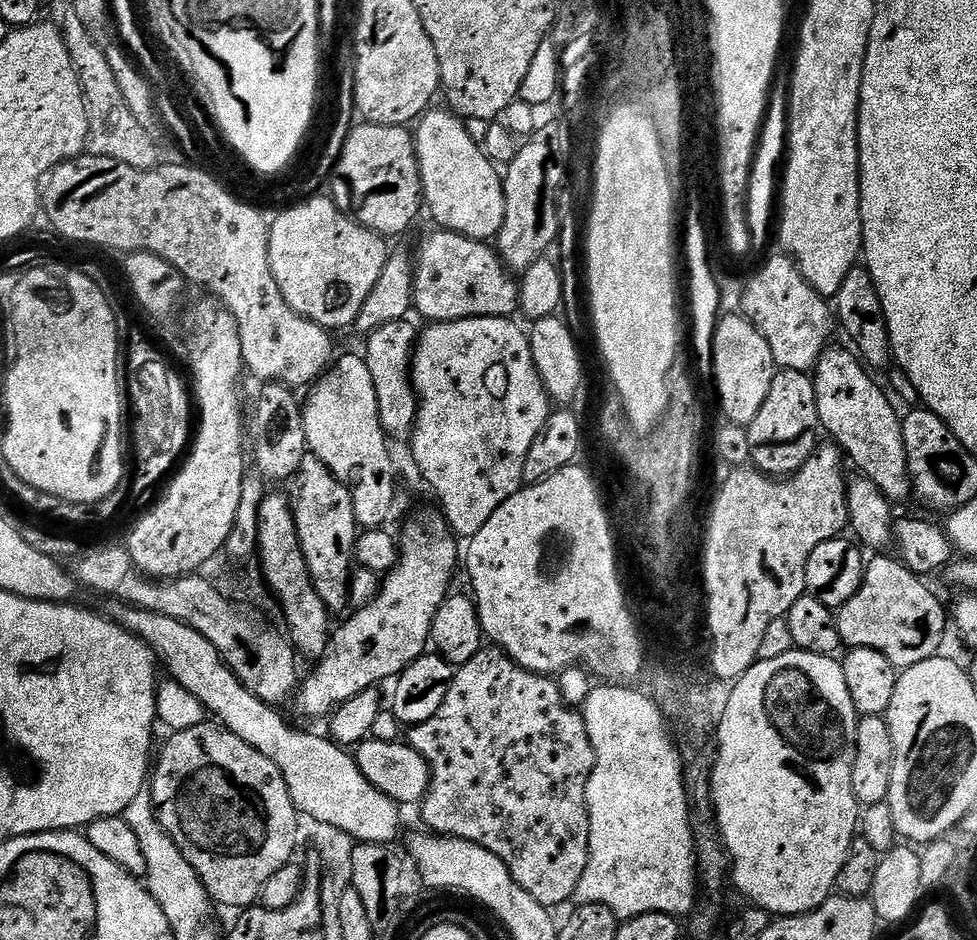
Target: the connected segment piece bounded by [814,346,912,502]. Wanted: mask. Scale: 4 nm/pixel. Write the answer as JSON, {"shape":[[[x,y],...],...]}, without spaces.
{"shape":[[[825,348],[814,369],[820,428],[828,431],[841,453],[860,467],[857,468],[859,475],[870,478],[870,482],[881,488],[889,500],[899,502],[912,492],[901,413],[896,413],[887,394],[868,377],[869,369],[861,363],[857,353],[845,348]]]}

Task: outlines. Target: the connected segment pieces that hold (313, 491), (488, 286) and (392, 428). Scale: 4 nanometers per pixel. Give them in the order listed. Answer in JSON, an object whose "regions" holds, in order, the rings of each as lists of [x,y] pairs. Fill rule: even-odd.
{"regions":[[[[311,454],[301,460],[294,477],[295,484],[296,533],[308,567],[308,579],[316,587],[329,613],[336,614],[348,604],[348,579],[352,576],[356,558],[358,525],[352,495],[348,487],[338,482],[336,475]]],[[[435,230],[414,252],[412,303],[428,322],[465,320],[475,316],[503,316],[512,318],[520,307],[517,281],[504,269],[491,243],[472,240],[457,232]]],[[[411,319],[395,320],[378,330],[367,333],[368,345],[362,349],[366,366],[370,370],[370,378],[374,380],[374,394],[378,396],[380,418],[387,425],[389,437],[407,437],[411,433],[411,425],[400,424],[403,420],[411,421],[418,411],[416,393],[412,390],[410,369],[412,354],[418,339],[418,328],[411,324]]]]}

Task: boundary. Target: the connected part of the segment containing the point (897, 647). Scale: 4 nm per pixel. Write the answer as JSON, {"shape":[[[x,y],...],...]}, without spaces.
{"shape":[[[876,554],[867,561],[864,581],[860,589],[836,612],[836,625],[841,641],[848,648],[869,648],[886,654],[886,658],[897,670],[926,662],[937,655],[944,644],[944,631],[950,628],[950,616],[944,613],[940,600],[927,588],[925,581],[906,567],[899,559],[891,560],[888,554]]]}

